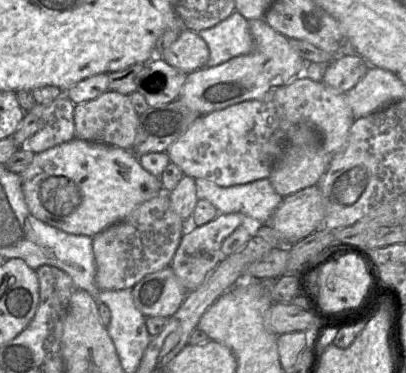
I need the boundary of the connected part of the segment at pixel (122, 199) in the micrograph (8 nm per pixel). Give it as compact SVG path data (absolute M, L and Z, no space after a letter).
M74 138L68 142L56 145L43 152L36 153L31 164L20 173L20 176L26 205L30 213L35 218L66 233L85 235L89 237L94 237L96 234L100 233L109 226L120 222L131 212L133 212L133 210L135 210L140 204L155 197L163 190L160 178L146 171L141 166L139 159L131 151L119 148L117 146L90 142L78 138Z

